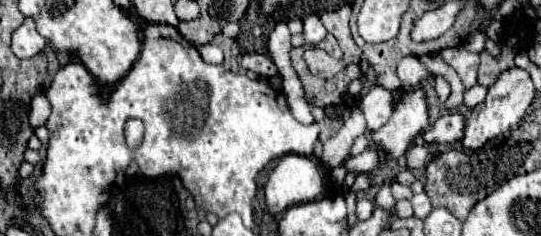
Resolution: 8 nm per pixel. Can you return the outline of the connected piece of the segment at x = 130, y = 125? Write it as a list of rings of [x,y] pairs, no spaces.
[[[128,120],[128,122],[126,122],[124,131],[124,135],[126,136],[126,141],[129,147],[137,148],[141,145],[144,132],[144,125],[141,120]]]

